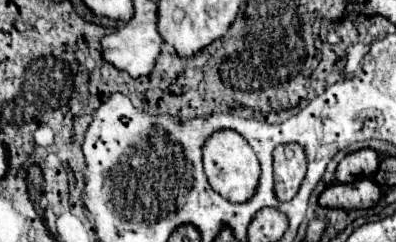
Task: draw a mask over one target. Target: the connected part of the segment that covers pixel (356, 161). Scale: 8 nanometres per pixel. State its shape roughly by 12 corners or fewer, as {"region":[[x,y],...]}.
{"region":[[374,149],[346,155],[338,169],[340,183],[368,177],[378,171]]}

